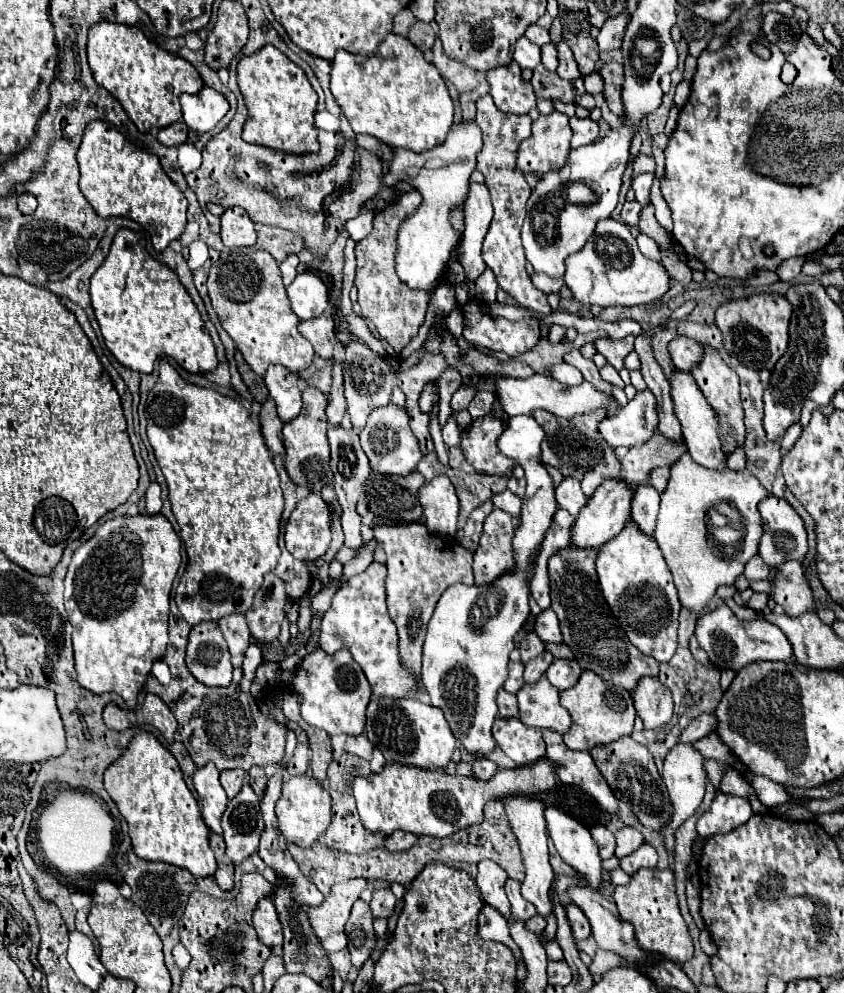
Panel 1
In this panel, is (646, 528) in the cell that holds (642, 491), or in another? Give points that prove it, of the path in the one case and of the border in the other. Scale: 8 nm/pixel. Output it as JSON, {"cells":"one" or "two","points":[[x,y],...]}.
{"cells":"one","points":[[652,516]]}

